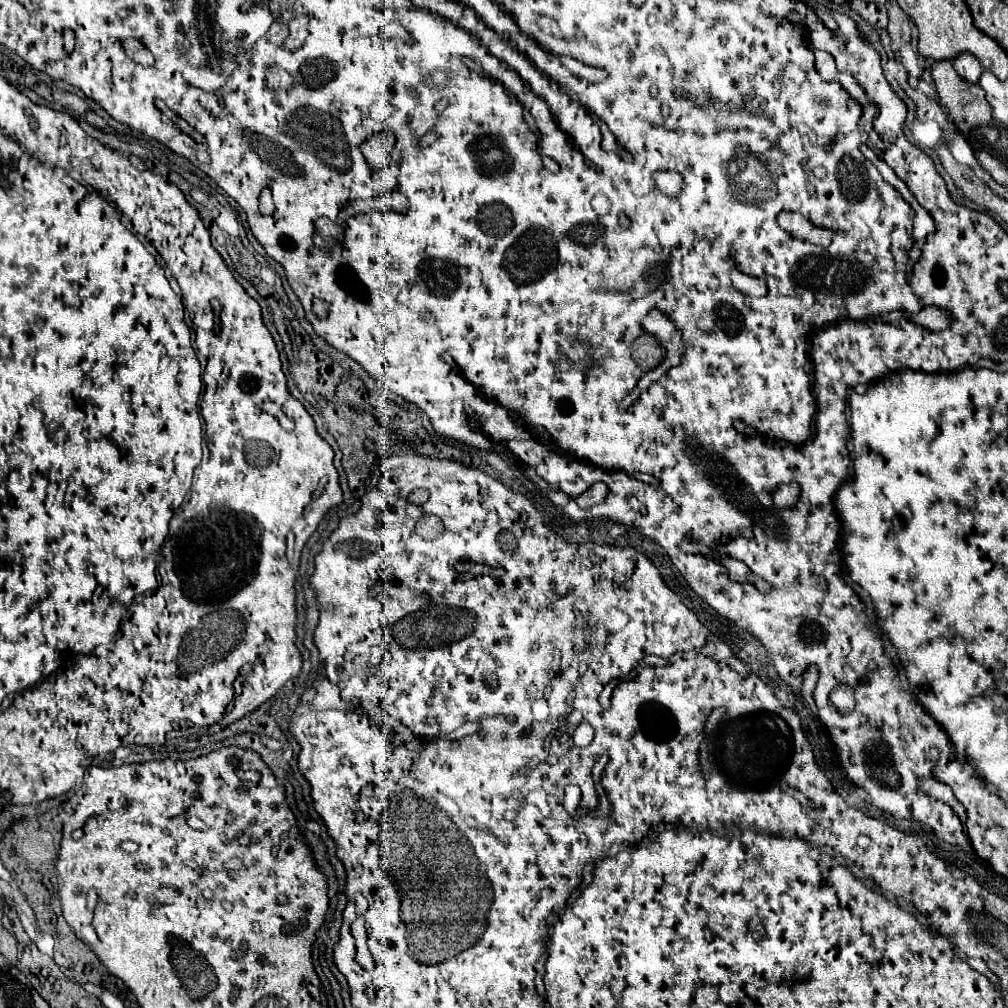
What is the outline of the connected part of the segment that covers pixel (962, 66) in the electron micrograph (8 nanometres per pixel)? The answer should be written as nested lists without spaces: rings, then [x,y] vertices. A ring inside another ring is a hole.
[[[961,52],[951,62],[953,62],[955,70],[959,72],[959,76],[963,76],[967,82],[977,82],[983,72],[983,66],[979,64],[977,56],[971,56],[971,52]]]

